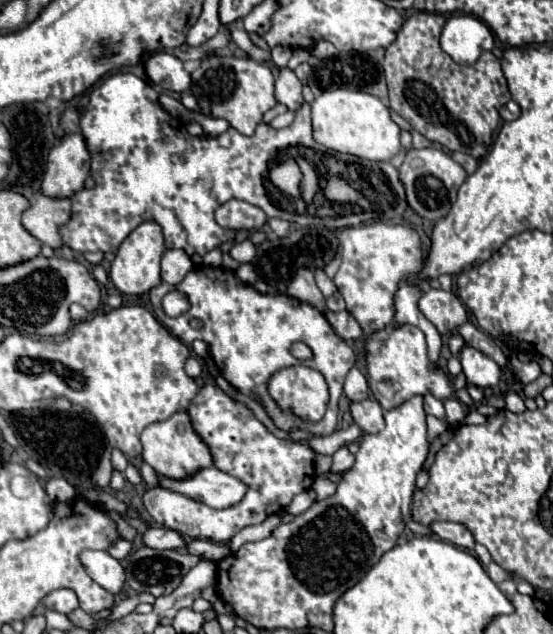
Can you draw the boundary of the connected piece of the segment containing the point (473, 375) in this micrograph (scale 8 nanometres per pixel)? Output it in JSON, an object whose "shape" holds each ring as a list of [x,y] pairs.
{"shape":[[[466,345],[460,351],[460,361],[462,361],[462,369],[464,369],[464,375],[466,375],[468,383],[472,383],[476,387],[494,387],[494,385],[498,385],[500,369],[482,351]]]}

